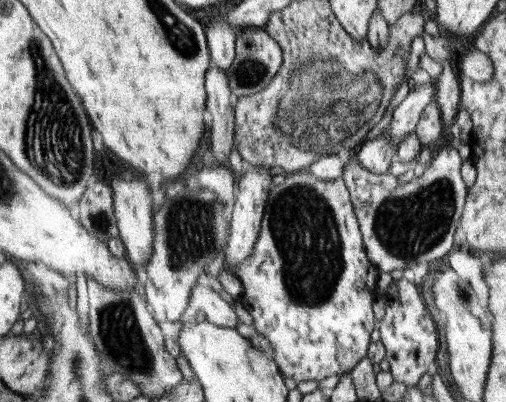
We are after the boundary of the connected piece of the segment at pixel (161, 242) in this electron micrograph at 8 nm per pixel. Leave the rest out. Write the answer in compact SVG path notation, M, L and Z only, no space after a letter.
M186 185L181 197L165 197L162 208L154 214L153 233L155 233L153 255L145 268L147 278L142 283L142 293L155 323L179 321L189 306L189 295L191 295L193 285L199 282L199 278L205 274L209 263L215 259L217 252L221 251L226 243L225 239L228 239L229 228L223 215L223 205L216 200L213 192L203 188L192 190Z

